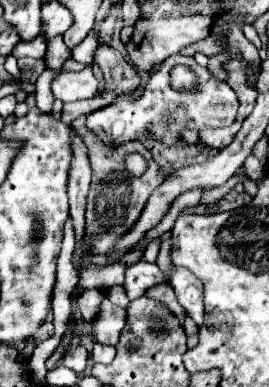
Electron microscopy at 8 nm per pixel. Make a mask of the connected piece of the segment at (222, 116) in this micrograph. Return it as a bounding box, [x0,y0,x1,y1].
[87,55,237,145]

